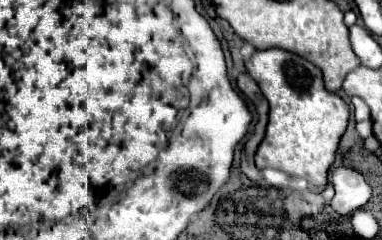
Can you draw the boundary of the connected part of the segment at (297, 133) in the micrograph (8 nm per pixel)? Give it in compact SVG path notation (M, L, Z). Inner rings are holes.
M285 49L255 51L251 59L245 61L245 69L269 101L269 123L255 153L255 165L259 169L273 167L303 177L313 187L325 187L327 171L347 127L349 105L337 93L329 93L323 87L321 71L313 63Z

